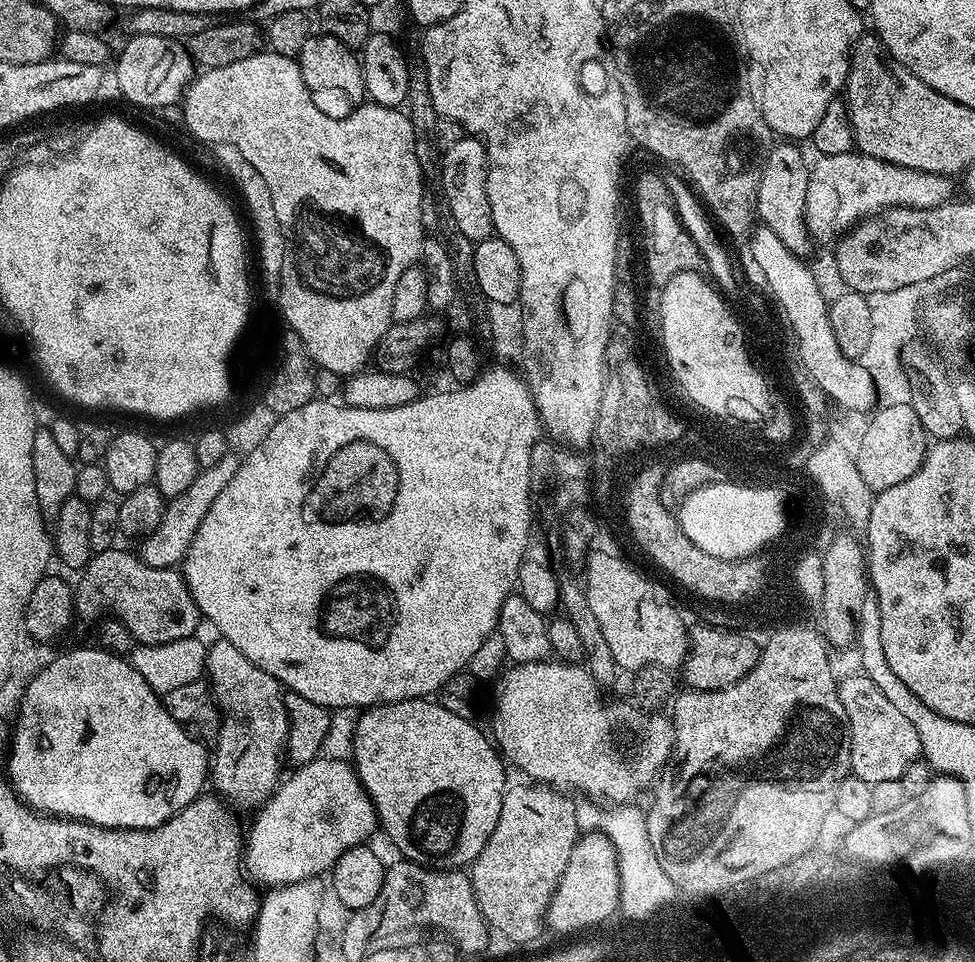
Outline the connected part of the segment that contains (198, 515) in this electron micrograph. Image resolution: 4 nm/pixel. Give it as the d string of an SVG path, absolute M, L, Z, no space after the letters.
M229 454L218 462L214 462L214 466L201 468L194 482L190 482L190 490L171 497L165 503L162 522L158 522L155 530L139 541L138 555L142 562L146 562L146 566L176 568L179 560L181 563L187 557L190 542L196 537L196 531L204 521L206 510L210 510L210 506L214 504L214 498L218 498L230 482L230 478L234 478L240 463L242 460L239 455Z

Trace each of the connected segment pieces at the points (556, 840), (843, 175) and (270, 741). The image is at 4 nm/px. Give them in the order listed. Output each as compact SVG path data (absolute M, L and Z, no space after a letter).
M535 782L523 783L513 788L511 785L505 791L498 826L494 826L494 834L490 834L482 854L470 864L472 889L485 924L512 944L528 944L539 938L540 931L545 931L552 895L562 878L562 870L566 870L566 862L570 862L570 850L574 850L578 839L573 801L567 800L563 791Z
M856 150L820 156L817 161L811 165L806 186L806 226L817 245L839 241L860 221L886 208L936 208L953 199L949 177L882 162Z
M223 638L207 645L206 676L220 709L216 753L213 751L210 756L211 787L213 784L233 809L259 809L282 780L280 760L282 764L288 743L288 715L281 681L250 662L238 646Z

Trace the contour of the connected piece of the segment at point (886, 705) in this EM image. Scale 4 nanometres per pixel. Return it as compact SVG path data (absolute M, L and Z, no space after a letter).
M857 674L839 681L840 701L846 710L850 754L852 755L851 775L868 784L899 780L908 766L921 755L918 730L894 707L894 702L874 686L869 676Z

